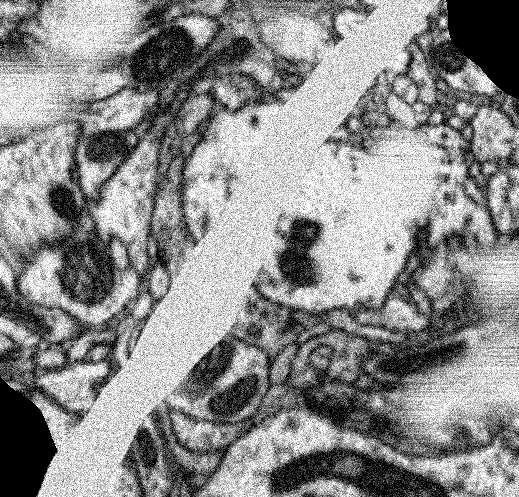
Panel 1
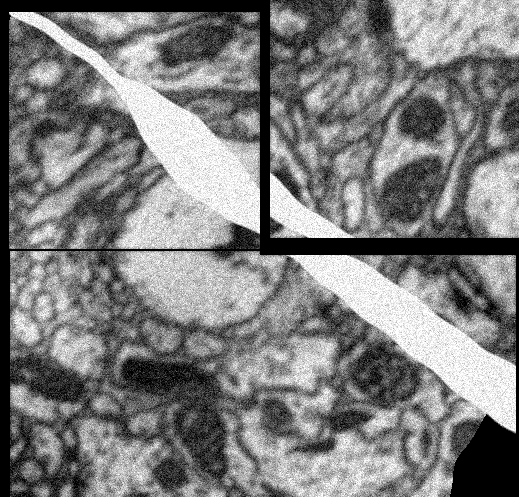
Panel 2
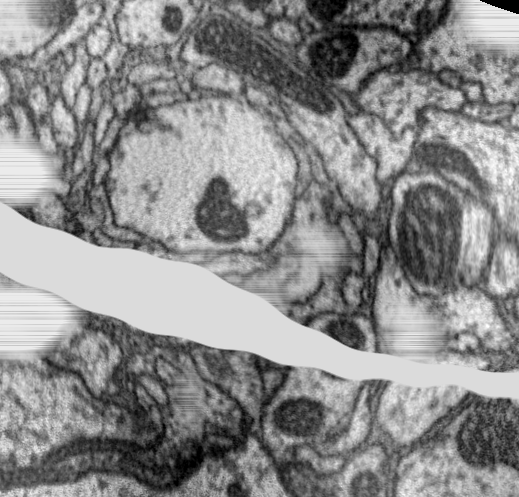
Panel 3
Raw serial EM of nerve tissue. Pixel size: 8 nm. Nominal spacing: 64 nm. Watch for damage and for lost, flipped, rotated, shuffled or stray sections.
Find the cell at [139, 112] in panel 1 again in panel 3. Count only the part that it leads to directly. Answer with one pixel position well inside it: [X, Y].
[398, 98]

